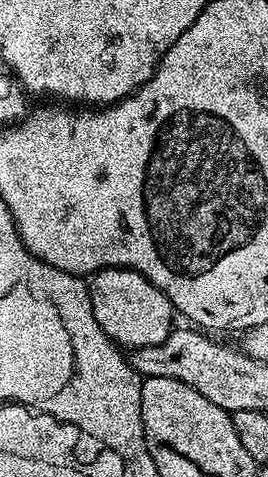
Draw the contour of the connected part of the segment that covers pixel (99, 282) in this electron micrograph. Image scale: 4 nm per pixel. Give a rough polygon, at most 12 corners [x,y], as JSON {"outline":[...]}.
{"outline":[[98,270],[98,328],[122,348],[160,344],[172,301],[136,270]]}

